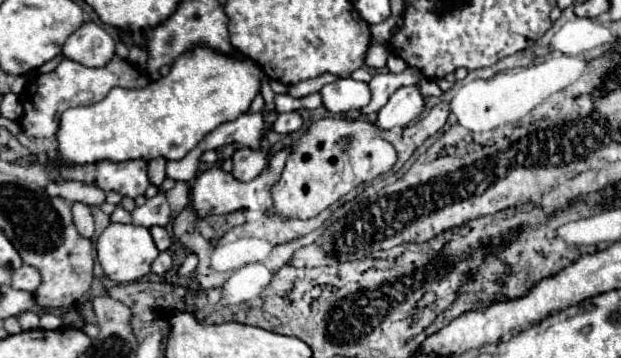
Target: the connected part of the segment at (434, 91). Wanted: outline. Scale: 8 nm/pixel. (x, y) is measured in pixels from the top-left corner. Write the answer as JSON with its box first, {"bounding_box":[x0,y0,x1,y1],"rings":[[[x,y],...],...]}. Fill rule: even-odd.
{"bounding_box":[416,79,442,95],"rings":[[[420,79],[418,83],[416,83],[416,87],[420,89],[420,93],[424,93],[424,95],[442,95],[442,89],[434,83],[434,81],[430,81],[430,79]]]}

